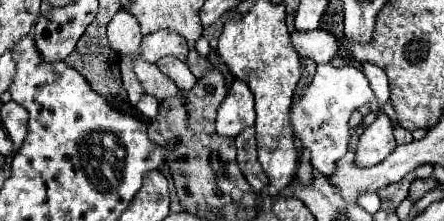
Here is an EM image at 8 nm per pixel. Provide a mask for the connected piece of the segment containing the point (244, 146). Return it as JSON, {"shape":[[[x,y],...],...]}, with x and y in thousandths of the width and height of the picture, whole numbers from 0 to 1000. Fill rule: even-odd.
{"shape":[[[574,575],[547,584],[534,620],[529,620],[529,656],[534,656],[534,738],[538,765],[547,774],[552,810],[561,819],[561,837],[570,846],[570,864],[588,864],[601,837],[601,801],[579,729],[579,647],[574,647]]]}

